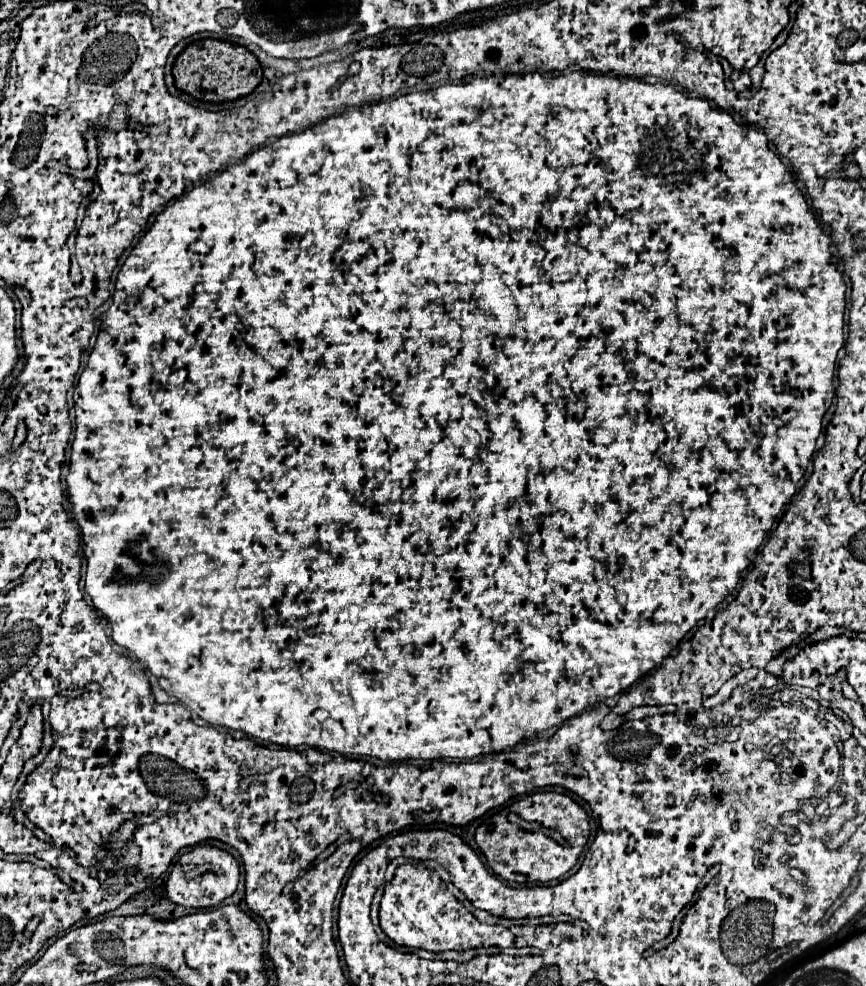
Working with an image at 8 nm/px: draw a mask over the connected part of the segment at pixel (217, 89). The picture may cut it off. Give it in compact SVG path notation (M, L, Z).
M205 38L205 40L191 42L177 56L175 66L173 66L173 76L175 76L177 88L187 92L195 100L229 102L229 100L237 100L237 98L251 94L263 78L263 68L257 56L249 52L245 46Z

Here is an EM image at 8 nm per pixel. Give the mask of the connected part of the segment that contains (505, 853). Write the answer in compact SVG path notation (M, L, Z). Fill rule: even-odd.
M535 792L493 814L475 832L475 842L493 872L509 882L551 882L567 874L589 840L589 816L567 794Z

